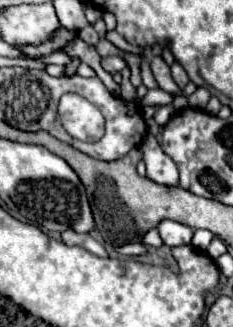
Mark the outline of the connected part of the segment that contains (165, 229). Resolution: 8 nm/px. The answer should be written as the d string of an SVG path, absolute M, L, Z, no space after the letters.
M162 220L158 226L160 238L166 246L174 248L174 246L182 246L182 244L190 244L192 240L192 230L186 228L184 224L178 224L174 220Z

